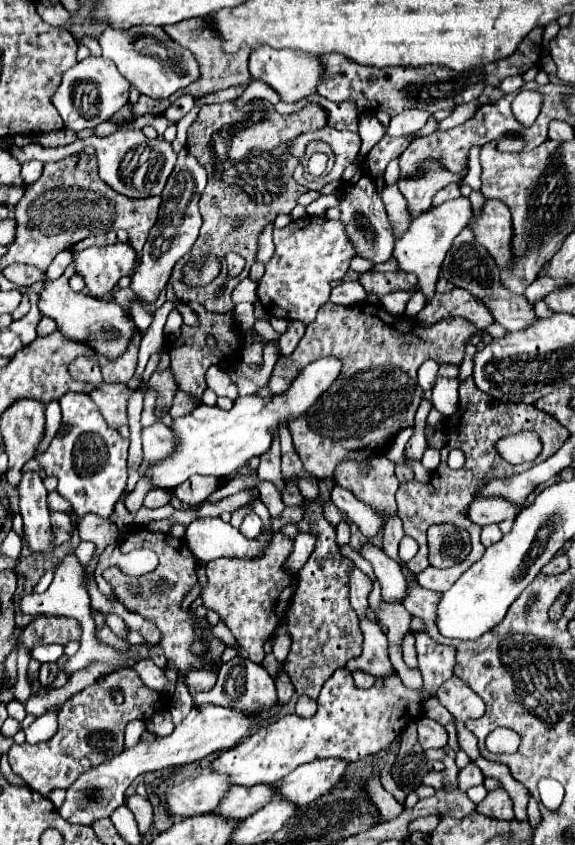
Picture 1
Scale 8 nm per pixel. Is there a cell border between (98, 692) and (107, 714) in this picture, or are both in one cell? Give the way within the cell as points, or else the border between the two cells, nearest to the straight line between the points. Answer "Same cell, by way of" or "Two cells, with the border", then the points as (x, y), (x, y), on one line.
Same cell, by way of (104, 715)

